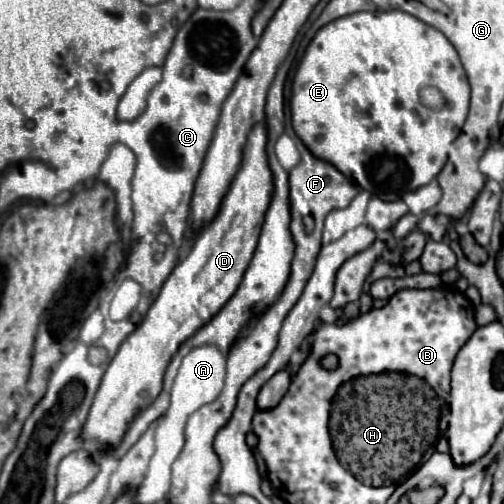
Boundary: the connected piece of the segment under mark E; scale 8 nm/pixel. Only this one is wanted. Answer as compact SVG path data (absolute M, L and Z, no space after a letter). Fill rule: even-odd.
M393 9L393 11L361 11L361 13L347 15L347 17L339 17L339 19L331 21L329 25L321 27L319 33L313 37L313 41L309 43L309 47L307 47L299 67L297 67L295 79L293 79L291 119L293 119L293 129L299 135L299 139L307 145L307 149L315 157L333 163L347 179L351 179L351 183L355 181L361 189L365 189L371 195L377 195L379 199L385 199L385 201L397 201L397 199L401 199L401 195L405 191L415 191L415 189L427 185L443 169L443 165L447 161L449 143L461 133L467 111L469 111L469 81L467 81L467 75L463 71L463 65L459 61L455 47L449 43L449 39L441 31L433 29L431 25L427 25L427 23L419 21L417 17L413 17L405 11L399 11L399 9ZM425 87L437 87L443 93L445 105L441 109L431 109L431 107L425 107L421 103L419 93Z

